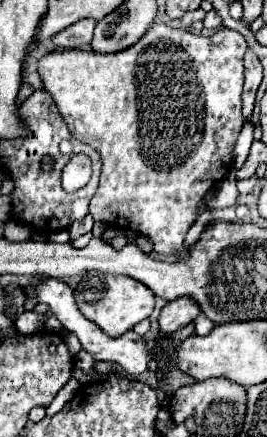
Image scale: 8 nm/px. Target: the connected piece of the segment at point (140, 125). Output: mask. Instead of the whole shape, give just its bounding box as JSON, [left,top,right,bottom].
[37,25,247,255]

